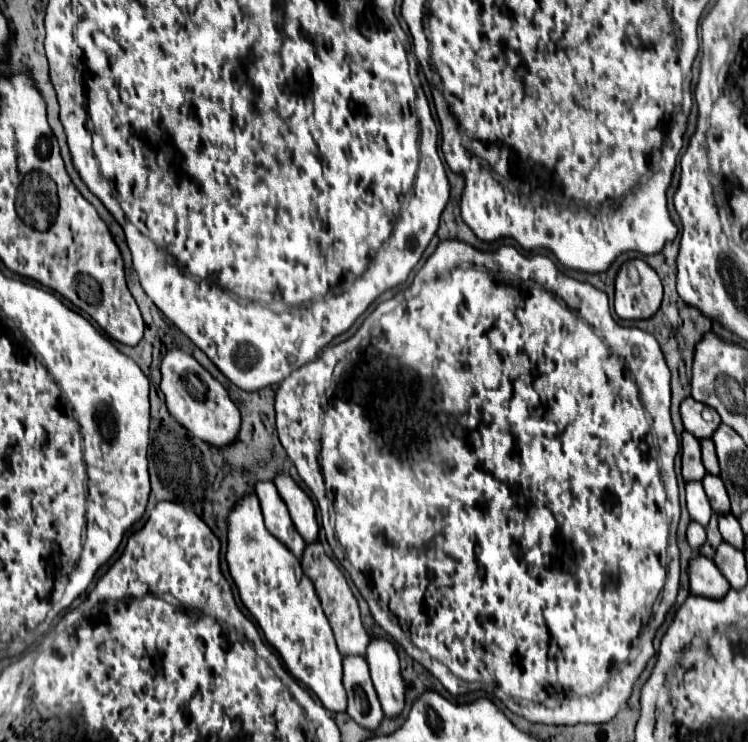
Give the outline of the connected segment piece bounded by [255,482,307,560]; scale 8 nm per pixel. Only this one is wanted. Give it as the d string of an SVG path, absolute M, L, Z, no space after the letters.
M259 482L255 486L255 494L259 498L263 516L265 516L265 526L267 530L281 540L299 560L305 552L305 540L299 536L299 532L295 530L291 518L289 518L289 510L283 502L283 498L279 496L277 488L273 482Z

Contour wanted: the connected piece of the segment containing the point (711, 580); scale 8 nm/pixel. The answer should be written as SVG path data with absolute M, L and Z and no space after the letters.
M697 556L689 564L689 580L691 580L691 594L707 596L713 600L721 600L731 586L727 584L725 576L715 568L713 560L705 556Z

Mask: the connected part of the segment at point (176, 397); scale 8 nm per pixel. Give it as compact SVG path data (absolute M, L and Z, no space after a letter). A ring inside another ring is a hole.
M173 348L165 354L161 362L161 392L165 394L165 404L171 416L199 440L221 448L239 436L241 412L237 404L229 398L223 384L215 380L191 354L179 348Z

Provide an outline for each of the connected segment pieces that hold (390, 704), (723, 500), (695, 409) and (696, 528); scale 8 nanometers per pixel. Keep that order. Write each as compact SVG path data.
M371 638L367 648L367 664L375 684L379 702L387 718L397 718L405 708L407 682L399 670L399 658L391 642Z
M707 474L701 482L705 486L705 492L709 496L713 512L717 512L717 514L729 514L731 506L729 506L729 496L727 496L727 490L723 486L723 480L719 480L719 476Z
M693 398L683 400L681 418L683 418L685 430L695 434L699 440L711 438L715 434L715 428L721 424L721 418L713 408L705 406Z
M691 522L689 528L687 528L687 540L689 540L689 546L693 550L699 550L705 544L705 540L707 540L705 528L701 524L697 524L697 522Z

